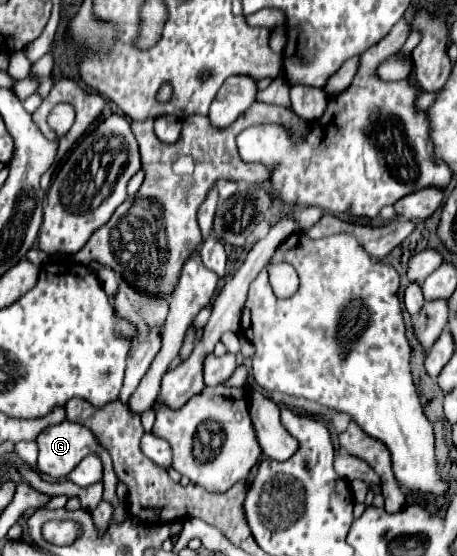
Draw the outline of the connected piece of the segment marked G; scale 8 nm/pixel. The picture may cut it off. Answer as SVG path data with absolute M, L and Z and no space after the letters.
M68 420L42 430L36 438L36 444L36 466L42 474L48 474L52 478L68 476L90 452L98 452L100 458L106 456L106 450L98 446L94 434L90 434L88 428Z

